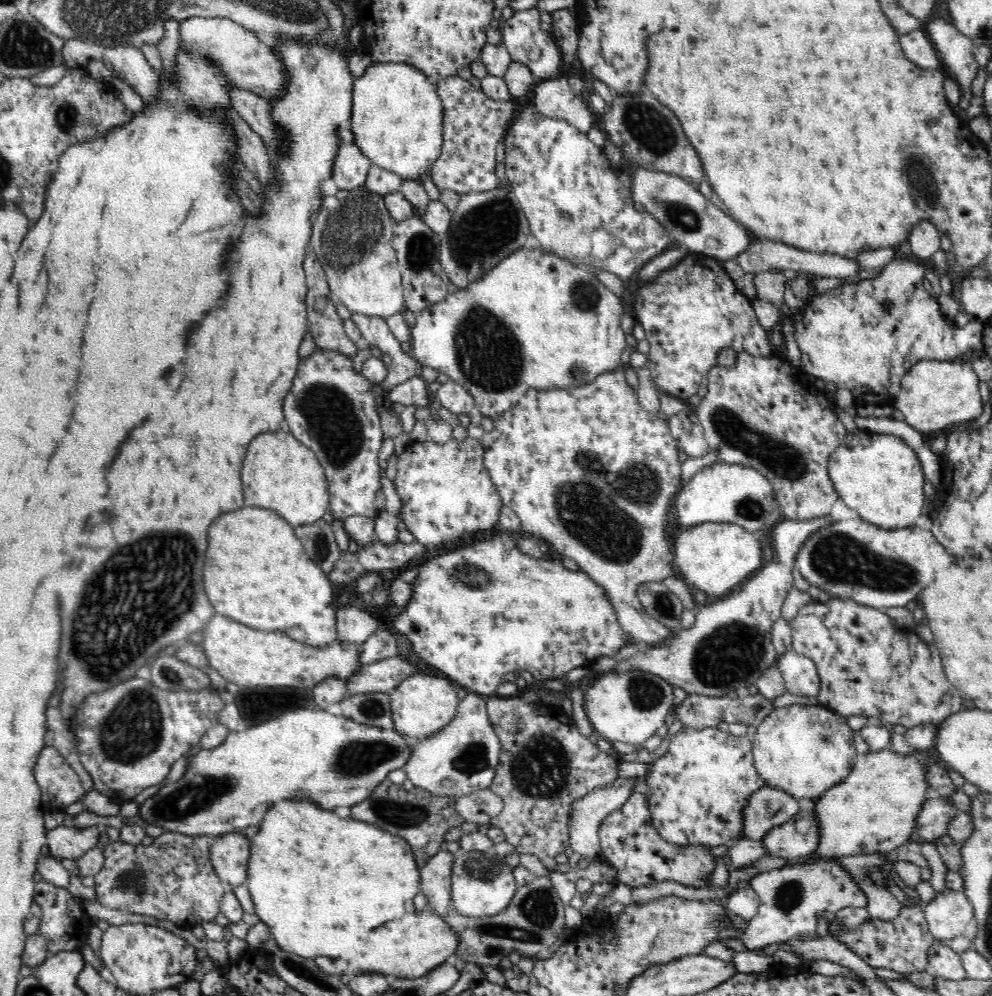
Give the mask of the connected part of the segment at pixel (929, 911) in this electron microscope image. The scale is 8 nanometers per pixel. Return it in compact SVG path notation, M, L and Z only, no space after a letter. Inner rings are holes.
M945 888L921 906L936 943L962 937L973 917L973 906L964 891Z

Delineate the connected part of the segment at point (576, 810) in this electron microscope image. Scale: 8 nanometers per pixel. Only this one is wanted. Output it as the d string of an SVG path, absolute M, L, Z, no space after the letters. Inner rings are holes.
M641 778L616 779L611 785L598 786L592 792L585 794L572 804L569 819L569 852L579 852L582 857L596 860L600 854L600 839L598 839L598 828L602 819L606 819L612 812L619 810L633 792L633 782Z

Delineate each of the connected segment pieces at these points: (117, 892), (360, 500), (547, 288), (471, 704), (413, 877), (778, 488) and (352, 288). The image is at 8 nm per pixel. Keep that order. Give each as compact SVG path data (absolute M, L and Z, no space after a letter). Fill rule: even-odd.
M165 831L148 846L128 844L122 839L105 845L104 868L94 876L94 888L100 904L122 910L128 908L134 914L154 916L174 924L198 924L213 921L220 914L220 904L226 885L215 873L210 860L208 836L188 836L176 831ZM124 874L140 874L138 888L124 888Z
M316 348L316 350L304 361L298 360L298 370L296 370L296 376L290 386L290 392L284 400L284 418L286 418L286 424L289 426L290 432L301 442L314 451L314 455L317 460L324 468L324 475L326 475L326 483L328 483L328 491L330 491L330 506L328 510L333 514L334 519L348 518L348 516L368 516L373 518L377 514L376 506L376 492L381 489L380 484L380 466L378 465L378 452L382 448L382 444L386 441L382 435L382 427L380 420L380 413L376 409L376 398L374 393L372 393L372 388L374 384L370 382L361 373L356 373L352 367L352 358L346 356L345 354L340 354L339 352L334 352L333 350L321 350L321 348Z
M524 247L502 260L492 270L488 270L482 278L464 288L459 288L446 296L444 300L430 304L418 313L410 330L410 335L412 335L411 348L413 348L410 354L420 366L428 366L443 372L450 379L461 384L474 397L475 404L478 404L481 414L492 421L496 420L502 412L514 408L528 390L567 389L570 386L590 384L601 374L622 369L620 356L622 356L626 345L632 344L630 337L624 333L621 326L621 321L625 316L622 299L612 293L592 272L588 271L587 267L573 265L570 261L558 256L546 254L546 252L539 250L526 250Z
M468 692L458 704L457 716L434 738L412 744L413 752L404 770L418 788L440 796L466 796L490 789L500 760L501 743L487 714L488 697Z
M282 800L274 804L259 831L249 839L250 854L246 866L246 887L252 895L259 920L269 926L271 936L281 950L301 957L342 958L350 950L352 932L364 928L364 914L372 916L374 932L406 914L422 914L414 907L414 896L421 890L420 871L406 839L394 836L374 824L352 818L340 818L322 810L310 800Z
M736 352L734 366L716 364L706 376L707 394L701 398L696 414L710 450L714 450L724 463L755 468L766 476L773 486L784 519L805 521L830 514L838 493L826 467L830 454L846 438L846 426L838 419L836 405L826 397L825 391L816 387L800 367L776 354L766 357Z
M365 186L340 190L335 196L324 197L317 213L318 216L312 225L310 243L326 273L330 290L338 302L344 304L352 313L376 316L384 320L400 313L400 310L405 310L401 270L397 263L396 250L392 245L392 230L396 222L384 205L383 196L371 192Z

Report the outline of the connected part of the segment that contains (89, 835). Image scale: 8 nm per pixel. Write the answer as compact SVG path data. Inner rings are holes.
M48 825L46 844L51 852L50 857L58 860L70 858L75 861L82 854L86 854L90 848L99 846L98 838L103 830L97 826L68 828L64 825Z

